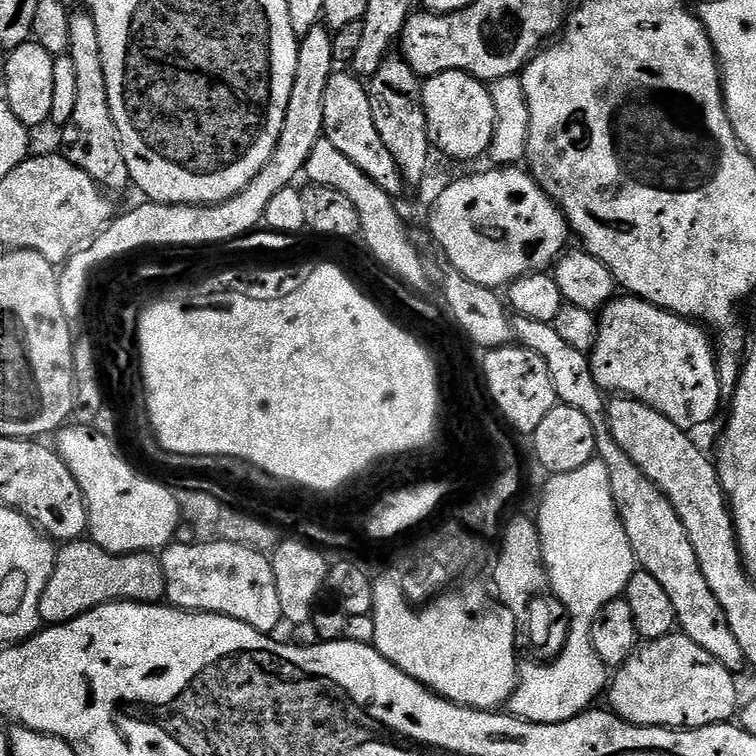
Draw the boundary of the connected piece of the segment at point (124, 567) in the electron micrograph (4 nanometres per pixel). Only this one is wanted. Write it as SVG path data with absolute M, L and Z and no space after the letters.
M81 538L65 543L57 551L56 565L50 574L50 582L40 599L40 618L45 625L65 624L91 608L109 604L115 600L133 600L139 604L158 604L165 599L166 578L162 574L159 559L151 552L133 552L130 556L116 556L102 550L91 539Z

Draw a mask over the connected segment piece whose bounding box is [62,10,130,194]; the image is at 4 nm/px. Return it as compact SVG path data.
M73 11L70 15L70 46L67 50L74 62L78 89L78 103L70 122L62 125L64 148L62 155L78 170L86 170L94 182L109 193L117 194L129 187L130 170L120 149L118 126L114 126L114 114L110 110L110 94L106 90L106 70L102 66L102 46L98 46L98 26L94 26L91 11Z

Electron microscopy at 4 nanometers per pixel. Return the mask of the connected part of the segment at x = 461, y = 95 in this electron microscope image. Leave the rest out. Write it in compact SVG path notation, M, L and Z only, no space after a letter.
M450 70L427 77L422 84L428 138L433 149L452 160L476 160L492 145L496 115L489 85L470 74Z

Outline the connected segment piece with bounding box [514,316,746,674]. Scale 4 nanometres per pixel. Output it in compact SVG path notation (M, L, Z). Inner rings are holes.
M516 316L514 320L514 336L523 347L534 350L534 354L548 363L550 366L550 378L554 381L554 394L557 401L566 406L574 406L581 414L590 418L596 429L596 456L606 466L606 474L610 474L610 490L614 494L616 512L620 515L622 526L626 530L626 538L630 538L630 546L636 555L636 563L641 569L650 574L666 590L666 595L674 605L674 614L679 631L690 639L706 654L710 654L726 670L733 674L740 674L745 671L746 661L742 654L742 646L738 646L734 634L730 634L730 622L726 622L726 614L722 606L718 606L718 598L714 598L714 590L706 578L702 578L702 570L698 566L698 554L694 554L694 546L690 546L690 538L686 534L686 526L678 518L674 506L634 466L634 462L614 442L610 430L606 424L606 393L603 388L594 382L594 370L589 353L582 350L574 350L562 342L558 335L555 323L534 322L534 318Z

